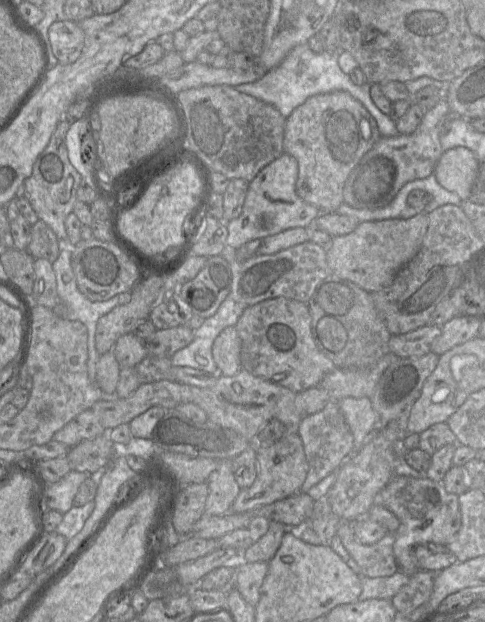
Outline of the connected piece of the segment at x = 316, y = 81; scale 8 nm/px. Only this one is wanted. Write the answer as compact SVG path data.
M308 43L294 47L279 66L266 72L266 74L254 83L237 84L233 86L237 91L246 93L260 101L271 104L286 118L303 104L309 97L317 94L332 92L347 92L358 100L373 116L377 122L382 137L394 137L399 135L397 122L380 111L371 96L371 84L358 86L352 80L352 76L346 74L338 62L338 54L324 51L315 53Z

